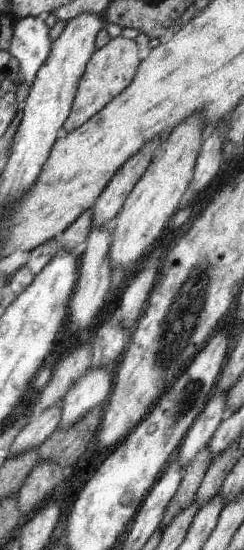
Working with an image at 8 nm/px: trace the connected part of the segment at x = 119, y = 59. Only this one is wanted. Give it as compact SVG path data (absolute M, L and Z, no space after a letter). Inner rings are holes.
M123 36L111 39L105 47L96 50L88 61L84 76L80 79L76 97L74 97L69 117L62 127L62 133L69 135L72 131L76 131L96 113L102 111L108 103L112 102L112 99L120 95L134 80L141 61L142 54L137 43Z

